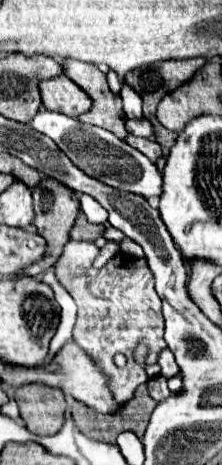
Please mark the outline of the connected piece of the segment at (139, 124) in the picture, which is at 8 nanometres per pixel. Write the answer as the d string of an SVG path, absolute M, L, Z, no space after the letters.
M138 118L138 120L128 120L128 132L134 136L144 136L144 138L154 138L154 126L148 118Z

